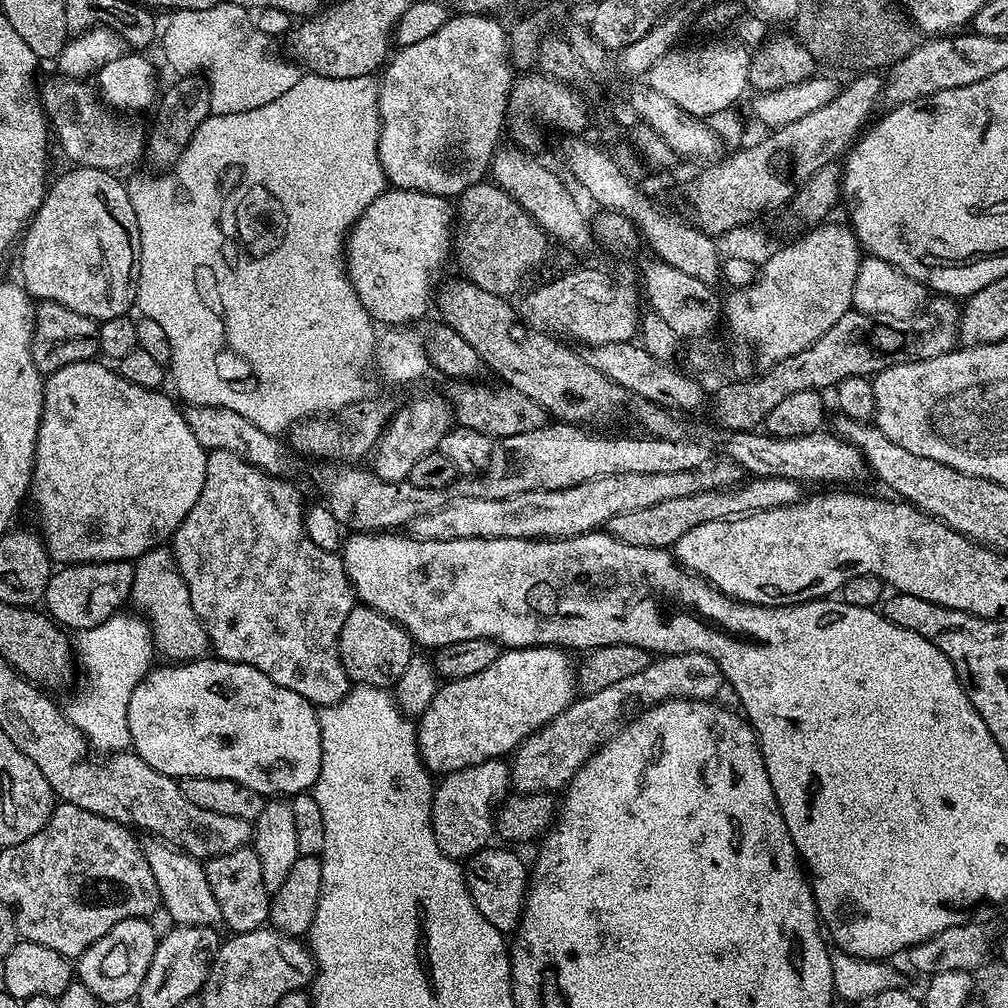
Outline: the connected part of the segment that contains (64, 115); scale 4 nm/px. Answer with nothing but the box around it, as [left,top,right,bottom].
[38,78,146,173]

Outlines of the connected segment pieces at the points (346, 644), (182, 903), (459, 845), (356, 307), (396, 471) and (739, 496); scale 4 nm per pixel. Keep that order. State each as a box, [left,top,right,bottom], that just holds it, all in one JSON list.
[[336,603,414,689],[140,835,222,929],[432,759,510,862],[126,74,386,434],[374,396,453,483],[606,477,802,549]]

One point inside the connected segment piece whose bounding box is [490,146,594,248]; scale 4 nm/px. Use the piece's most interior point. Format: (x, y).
(539, 191)

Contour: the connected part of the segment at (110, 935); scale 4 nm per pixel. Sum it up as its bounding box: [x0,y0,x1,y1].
[74,918,158,1005]

